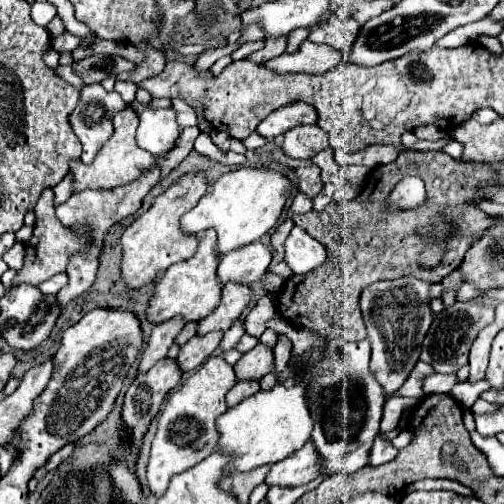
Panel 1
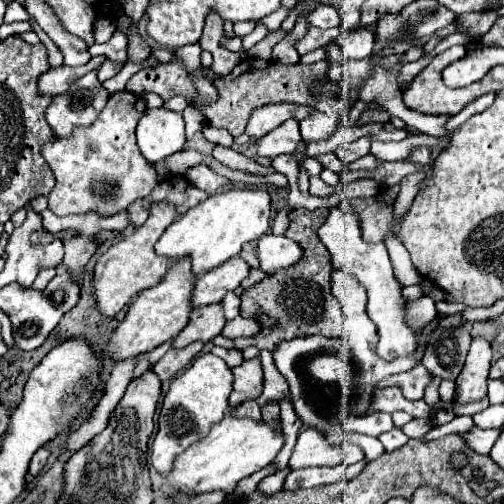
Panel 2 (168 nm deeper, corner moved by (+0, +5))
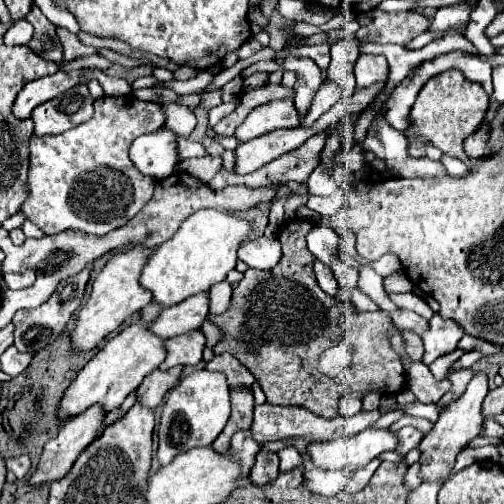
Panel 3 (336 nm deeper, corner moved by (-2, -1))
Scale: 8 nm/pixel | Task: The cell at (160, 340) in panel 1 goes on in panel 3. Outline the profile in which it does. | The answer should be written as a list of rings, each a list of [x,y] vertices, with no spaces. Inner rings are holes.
[[[92,405],[92,407],[88,407],[84,413],[80,413],[80,415],[72,417],[72,419],[68,419],[66,425],[60,429],[60,433],[46,443],[44,453],[42,453],[42,459],[40,459],[40,463],[38,463],[38,469],[36,469],[36,473],[30,477],[28,483],[32,483],[32,485],[42,485],[42,483],[48,483],[48,481],[62,479],[62,477],[70,471],[70,467],[74,465],[74,461],[78,459],[78,455],[96,439],[98,431],[104,427],[104,421],[106,421],[106,413],[104,413],[104,407],[100,407],[100,405]]]

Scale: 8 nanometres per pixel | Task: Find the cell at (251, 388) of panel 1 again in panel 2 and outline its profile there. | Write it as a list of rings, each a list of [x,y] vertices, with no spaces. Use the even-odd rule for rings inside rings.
[[[246,401],[246,403],[242,403],[240,407],[236,407],[236,409],[232,411],[232,415],[234,415],[234,417],[250,417],[250,419],[254,419],[254,421],[260,421],[260,419],[262,419],[260,407],[258,407],[256,401]]]

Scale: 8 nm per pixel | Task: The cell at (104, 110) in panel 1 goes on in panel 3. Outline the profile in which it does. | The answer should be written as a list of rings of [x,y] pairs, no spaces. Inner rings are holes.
[[[76,85],[64,95],[42,103],[32,111],[34,135],[56,135],[68,131],[80,123],[86,123],[94,115],[94,99],[88,91],[88,85]]]

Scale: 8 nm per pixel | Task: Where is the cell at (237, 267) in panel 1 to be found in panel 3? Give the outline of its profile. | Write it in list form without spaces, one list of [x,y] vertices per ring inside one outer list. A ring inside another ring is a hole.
[[[204,291],[200,295],[184,299],[184,303],[162,309],[162,313],[152,325],[152,331],[164,339],[170,339],[172,335],[180,335],[184,331],[200,327],[206,321],[208,313],[210,313],[210,295],[208,291]]]

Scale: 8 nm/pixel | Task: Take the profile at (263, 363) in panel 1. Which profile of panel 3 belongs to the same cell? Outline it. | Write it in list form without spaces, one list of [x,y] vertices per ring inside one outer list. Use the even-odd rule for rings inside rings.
[[[234,387],[234,391],[232,391],[232,415],[230,415],[224,431],[214,441],[214,447],[218,447],[218,451],[226,451],[232,435],[244,427],[250,427],[252,417],[254,417],[254,395],[252,395],[252,391],[248,387]]]

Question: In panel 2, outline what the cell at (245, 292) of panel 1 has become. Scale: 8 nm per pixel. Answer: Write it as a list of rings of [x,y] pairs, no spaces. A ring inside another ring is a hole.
[[[220,303],[198,307],[192,311],[188,325],[182,329],[182,333],[172,341],[174,349],[182,349],[194,341],[210,341],[212,337],[220,335],[224,327],[224,311]]]

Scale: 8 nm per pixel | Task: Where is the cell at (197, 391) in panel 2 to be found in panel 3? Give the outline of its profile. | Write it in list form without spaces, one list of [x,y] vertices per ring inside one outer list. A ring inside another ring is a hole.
[[[196,369],[168,393],[160,429],[158,429],[158,461],[160,465],[168,465],[178,453],[188,451],[196,445],[210,445],[222,433],[226,421],[230,417],[230,387],[226,383],[224,373]]]

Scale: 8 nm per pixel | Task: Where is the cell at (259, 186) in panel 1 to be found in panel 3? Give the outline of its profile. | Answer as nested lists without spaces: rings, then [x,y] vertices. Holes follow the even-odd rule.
[[[218,209],[196,211],[180,225],[172,239],[154,249],[142,271],[140,283],[144,283],[144,287],[154,293],[152,301],[162,307],[176,305],[190,295],[208,291],[214,283],[226,279],[226,273],[236,267],[238,247],[248,241],[250,231],[250,221],[238,217],[236,213]]]

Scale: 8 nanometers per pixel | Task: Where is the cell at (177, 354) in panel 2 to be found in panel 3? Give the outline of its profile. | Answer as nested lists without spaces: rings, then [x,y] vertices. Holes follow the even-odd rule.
[[[182,365],[172,367],[172,369],[156,369],[148,375],[148,379],[142,381],[142,385],[138,387],[138,403],[146,405],[146,407],[158,407],[164,399],[164,395],[178,383],[180,375],[182,375]]]

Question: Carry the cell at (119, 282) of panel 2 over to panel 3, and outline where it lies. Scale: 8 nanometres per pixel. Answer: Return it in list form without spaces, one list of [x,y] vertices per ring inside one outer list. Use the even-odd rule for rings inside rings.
[[[134,245],[126,251],[116,253],[104,269],[98,273],[88,303],[80,309],[76,327],[72,331],[72,341],[76,351],[94,349],[102,339],[106,339],[112,331],[116,331],[132,313],[144,309],[152,301],[152,291],[144,289],[140,283],[140,275],[144,263],[148,261],[148,249],[142,245]]]

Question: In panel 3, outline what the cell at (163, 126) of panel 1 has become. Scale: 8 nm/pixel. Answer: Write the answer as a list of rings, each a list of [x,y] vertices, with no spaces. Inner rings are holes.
[[[168,127],[140,135],[130,147],[130,159],[144,175],[164,179],[178,163],[178,135]]]

